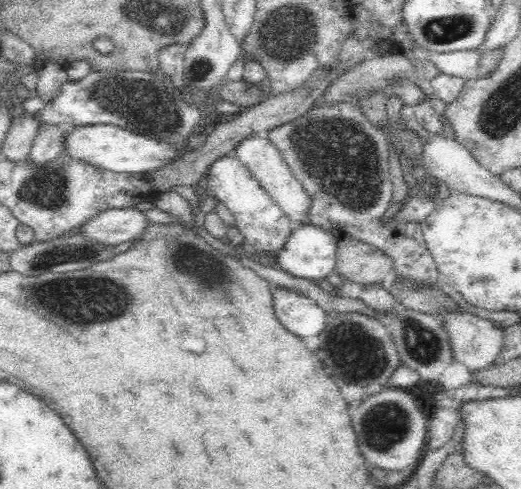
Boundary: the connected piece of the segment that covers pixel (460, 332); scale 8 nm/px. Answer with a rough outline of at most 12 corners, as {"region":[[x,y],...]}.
{"region":[[470,312],[445,318],[471,372],[500,361],[503,328]]}

